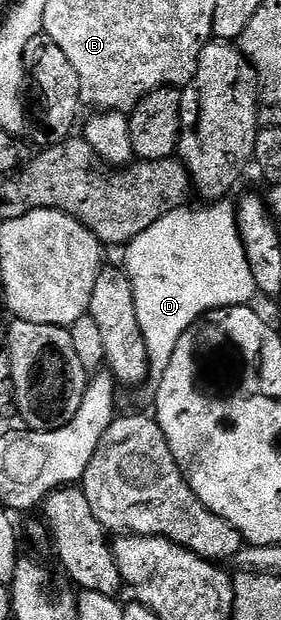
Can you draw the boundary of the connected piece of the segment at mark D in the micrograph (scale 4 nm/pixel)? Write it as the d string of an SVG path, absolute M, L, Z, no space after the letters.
M225 199L202 206L199 209L182 207L169 212L147 227L142 235L137 235L123 251L123 268L131 283L139 327L147 346L149 376L139 391L142 391L139 397L148 405L154 402L157 387L173 358L177 341L187 328L214 309L252 304L258 294L246 251L243 249L242 237L239 235L236 206Z

